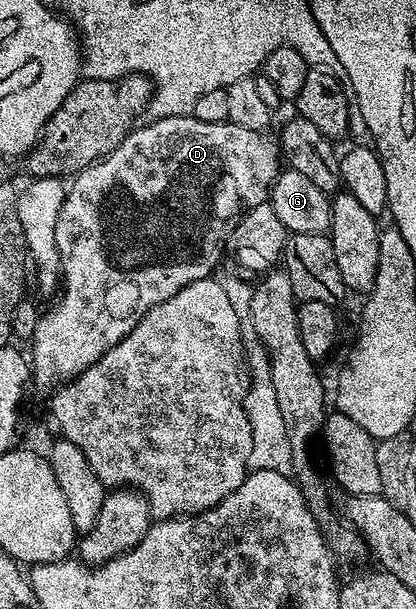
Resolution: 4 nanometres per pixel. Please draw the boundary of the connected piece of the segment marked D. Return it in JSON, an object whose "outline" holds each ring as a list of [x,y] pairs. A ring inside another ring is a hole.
{"outline":[[[174,116],[173,118],[158,118],[149,121],[149,126],[137,125],[110,152],[105,158],[88,166],[71,179],[64,195],[62,212],[58,212],[58,224],[54,228],[54,240],[58,240],[58,252],[60,253],[60,268],[62,271],[62,285],[58,290],[56,303],[44,310],[39,315],[36,326],[31,327],[30,339],[32,338],[32,354],[30,353],[30,378],[33,383],[40,386],[52,386],[59,388],[65,382],[71,382],[85,370],[94,365],[114,344],[118,344],[130,333],[162,300],[170,300],[174,292],[182,292],[186,284],[194,284],[194,280],[202,280],[213,273],[212,269],[220,262],[220,257],[226,254],[228,233],[233,226],[258,204],[269,201],[272,183],[282,169],[282,153],[275,137],[267,138],[267,133],[251,130],[250,128],[238,128],[233,122],[207,122],[191,116]]]}

